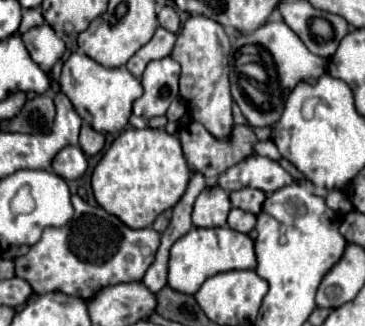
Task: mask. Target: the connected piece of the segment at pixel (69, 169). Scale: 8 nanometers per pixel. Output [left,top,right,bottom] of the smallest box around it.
[53,145,87,179]

